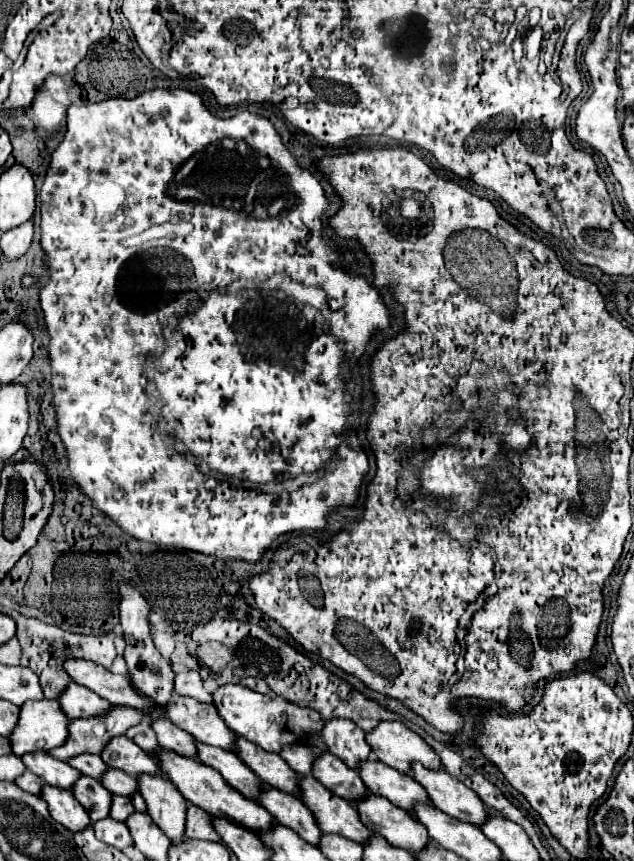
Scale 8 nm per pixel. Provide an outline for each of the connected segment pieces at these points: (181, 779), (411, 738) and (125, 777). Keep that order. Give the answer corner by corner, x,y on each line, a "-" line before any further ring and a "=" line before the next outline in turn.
156,747
154,751
150,751
150,755
154,755
160,763
160,773
166,775
176,789
184,795
184,799
188,799
190,803
194,803
196,807
204,809
210,815
218,815
218,817
228,817
244,827
248,827
250,831
266,831
268,827
272,827
274,817
264,809
258,807
252,799
244,797
240,791
236,791
232,785
228,785
220,773
216,773
212,767
200,765
196,759
188,759
182,755
176,755
174,751
168,751
166,747
=
380,721
366,733
372,753
396,771
410,773
410,763
418,761
428,769
440,769
440,759
426,741
400,721
=
110,769
104,771
100,783
114,795
132,795
138,787
136,787
136,779
132,779
132,775
120,771
120,769

